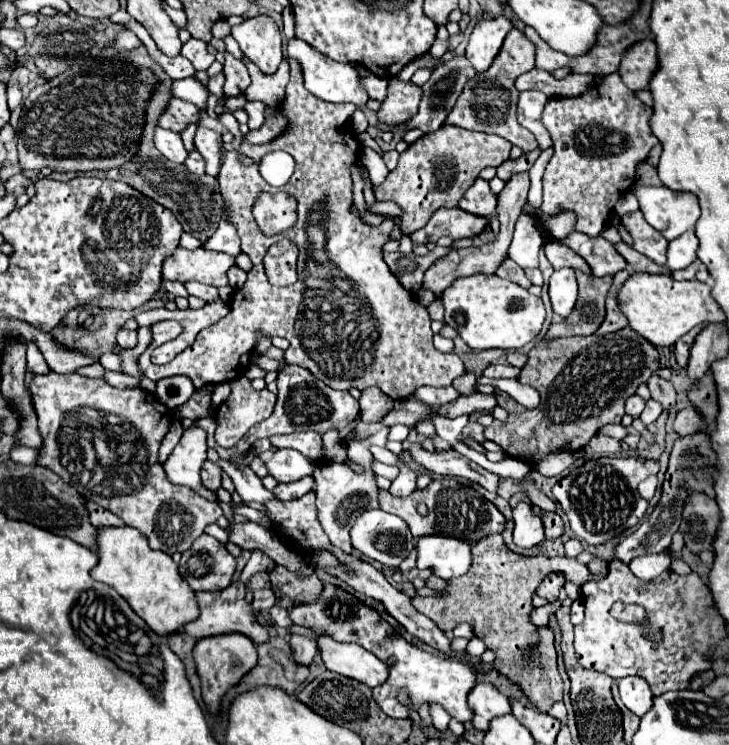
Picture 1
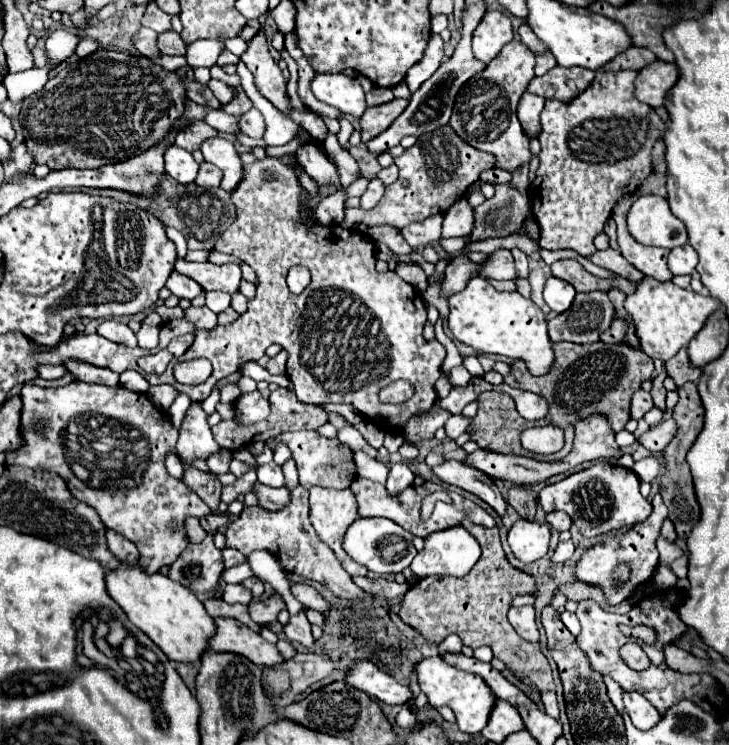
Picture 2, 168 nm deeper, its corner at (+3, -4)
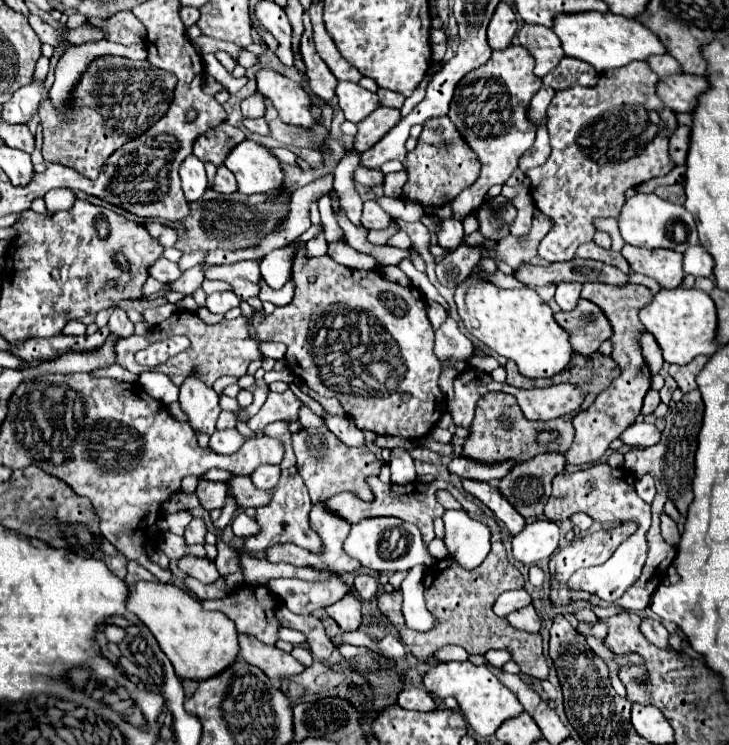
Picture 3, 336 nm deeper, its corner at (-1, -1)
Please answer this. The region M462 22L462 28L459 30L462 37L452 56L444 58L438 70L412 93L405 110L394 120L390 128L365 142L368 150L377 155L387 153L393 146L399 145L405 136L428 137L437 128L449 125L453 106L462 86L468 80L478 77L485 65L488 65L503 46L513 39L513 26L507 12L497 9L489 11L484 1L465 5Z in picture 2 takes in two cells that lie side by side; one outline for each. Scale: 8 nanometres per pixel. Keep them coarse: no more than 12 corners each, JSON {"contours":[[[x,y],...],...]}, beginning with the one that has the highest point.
{"contours":[[[484,1],[465,5],[452,56],[412,93],[390,128],[365,142],[377,155],[405,136],[449,125],[460,89],[485,67],[471,40]],[[487,10],[474,29],[476,61],[488,65],[513,39],[506,11]]]}

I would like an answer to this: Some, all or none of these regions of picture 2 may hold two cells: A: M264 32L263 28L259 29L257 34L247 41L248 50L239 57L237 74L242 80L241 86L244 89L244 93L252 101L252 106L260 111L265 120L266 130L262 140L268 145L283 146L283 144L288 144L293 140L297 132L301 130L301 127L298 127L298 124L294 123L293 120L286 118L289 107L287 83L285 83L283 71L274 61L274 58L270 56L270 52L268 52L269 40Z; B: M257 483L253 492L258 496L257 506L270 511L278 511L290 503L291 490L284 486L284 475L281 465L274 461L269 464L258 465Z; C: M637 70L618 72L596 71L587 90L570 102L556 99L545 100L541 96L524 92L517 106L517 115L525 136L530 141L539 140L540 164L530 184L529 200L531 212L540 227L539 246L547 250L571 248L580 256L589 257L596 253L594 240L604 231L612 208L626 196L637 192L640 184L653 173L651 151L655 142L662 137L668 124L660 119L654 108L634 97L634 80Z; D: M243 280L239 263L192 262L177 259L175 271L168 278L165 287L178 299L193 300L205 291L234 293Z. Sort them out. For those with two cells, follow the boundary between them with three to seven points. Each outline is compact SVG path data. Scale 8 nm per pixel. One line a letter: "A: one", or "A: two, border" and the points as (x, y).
A: two, border (239, 59), (253, 75), (253, 82), (258, 91), (285, 114)
B: two, border (257, 482), (259, 481), (272, 487), (284, 486)
C: two, border (546, 100), (539, 114), (540, 130), (537, 138)
D: two, border (175, 271), (191, 277), (205, 290)

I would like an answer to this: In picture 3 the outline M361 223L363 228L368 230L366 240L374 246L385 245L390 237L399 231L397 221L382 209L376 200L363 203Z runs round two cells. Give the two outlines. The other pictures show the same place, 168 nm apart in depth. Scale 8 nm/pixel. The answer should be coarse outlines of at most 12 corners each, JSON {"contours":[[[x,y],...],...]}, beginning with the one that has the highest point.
{"contours":[[[376,200],[363,203],[366,230],[387,231],[394,219]],[[397,221],[387,231],[368,230],[366,240],[374,246],[385,245],[399,231]]]}

